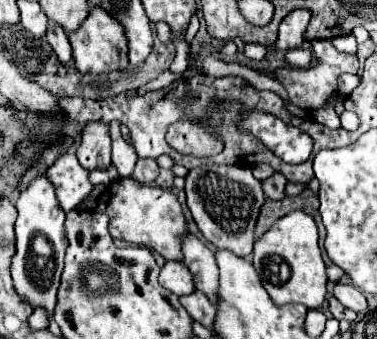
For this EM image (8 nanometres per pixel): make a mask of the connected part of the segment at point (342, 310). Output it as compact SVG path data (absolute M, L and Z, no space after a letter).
M330 297L330 299L328 299L328 305L330 305L330 313L332 313L338 321L340 321L340 319L348 319L348 321L354 321L354 319L356 319L356 313L350 311L350 309L346 309L338 299Z

